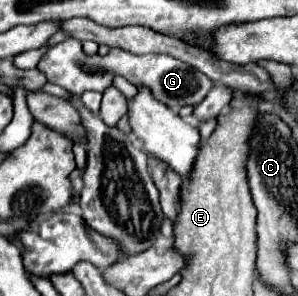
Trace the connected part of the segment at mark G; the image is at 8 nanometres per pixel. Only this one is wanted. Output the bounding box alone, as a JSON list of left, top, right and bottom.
[38,39,212,107]

